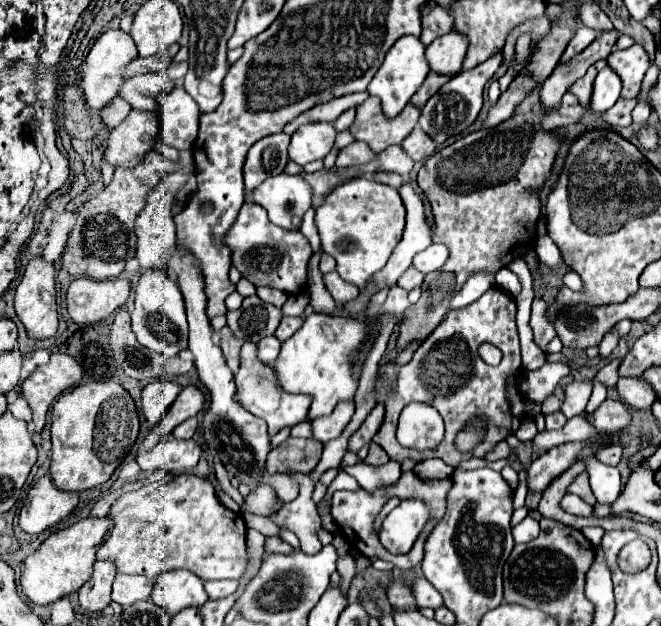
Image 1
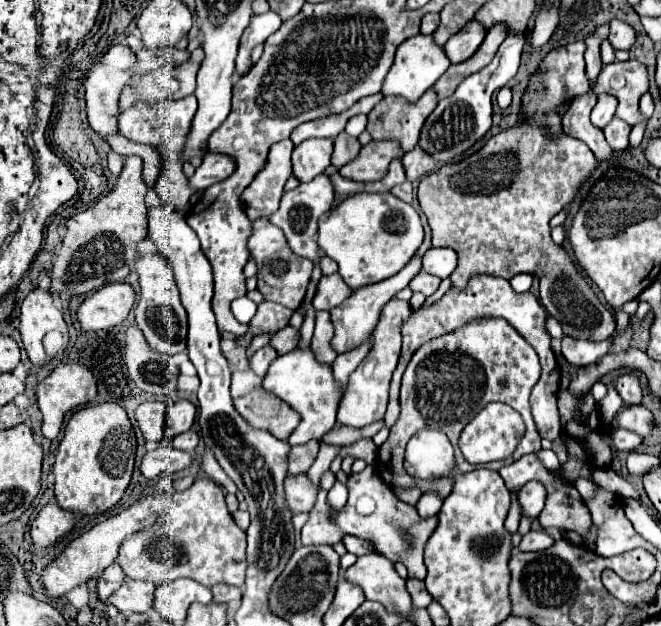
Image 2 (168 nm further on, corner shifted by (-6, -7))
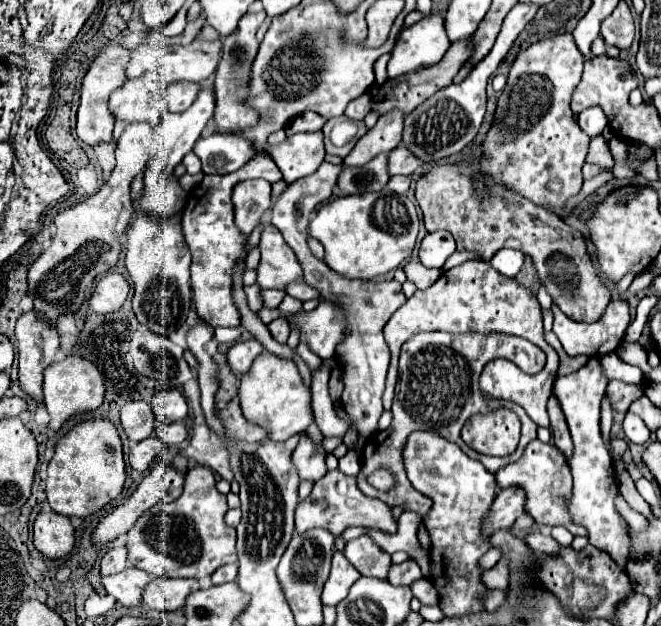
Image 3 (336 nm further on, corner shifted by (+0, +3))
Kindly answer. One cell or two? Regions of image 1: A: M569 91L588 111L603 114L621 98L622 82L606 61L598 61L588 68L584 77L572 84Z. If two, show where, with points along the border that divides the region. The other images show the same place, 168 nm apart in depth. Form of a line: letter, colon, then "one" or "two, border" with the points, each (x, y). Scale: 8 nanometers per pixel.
A: two, border (606, 64), (597, 72), (593, 79), (591, 96), (587, 103), (588, 107)

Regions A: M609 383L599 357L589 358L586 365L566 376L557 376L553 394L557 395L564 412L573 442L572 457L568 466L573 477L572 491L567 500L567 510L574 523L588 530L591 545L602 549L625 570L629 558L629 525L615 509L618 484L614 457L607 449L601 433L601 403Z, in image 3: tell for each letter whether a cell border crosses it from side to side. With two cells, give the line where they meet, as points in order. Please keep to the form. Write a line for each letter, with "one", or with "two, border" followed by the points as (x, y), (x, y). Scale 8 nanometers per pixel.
A: one

